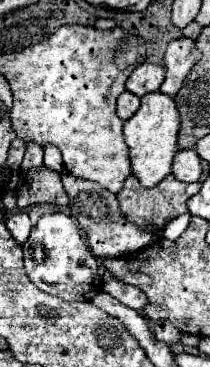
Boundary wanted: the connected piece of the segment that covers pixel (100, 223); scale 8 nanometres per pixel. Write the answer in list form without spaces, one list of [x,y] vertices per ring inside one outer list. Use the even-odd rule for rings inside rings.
[[[62,172],[62,184],[66,194],[70,196],[70,212],[72,216],[78,220],[80,228],[86,232],[88,236],[88,244],[92,248],[92,252],[100,258],[112,256],[128,256],[132,252],[138,252],[142,248],[146,248],[152,242],[152,234],[136,228],[134,224],[130,224],[128,220],[124,220],[124,216],[120,216],[120,208],[118,208],[118,200],[112,192],[100,188],[94,182],[76,178],[68,172]]]

